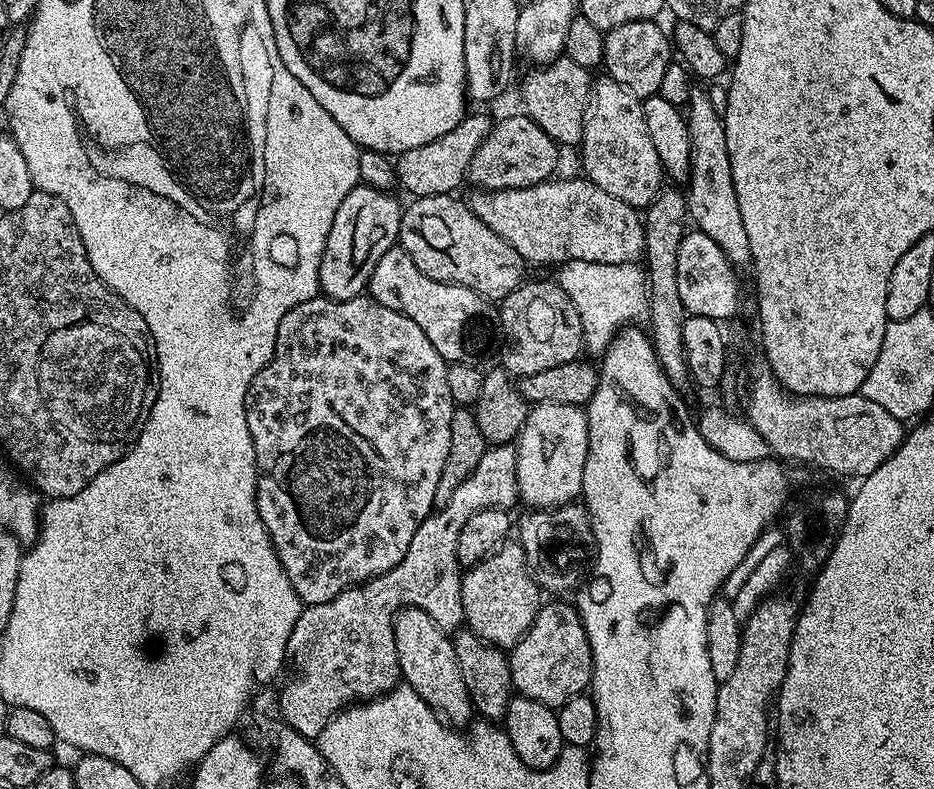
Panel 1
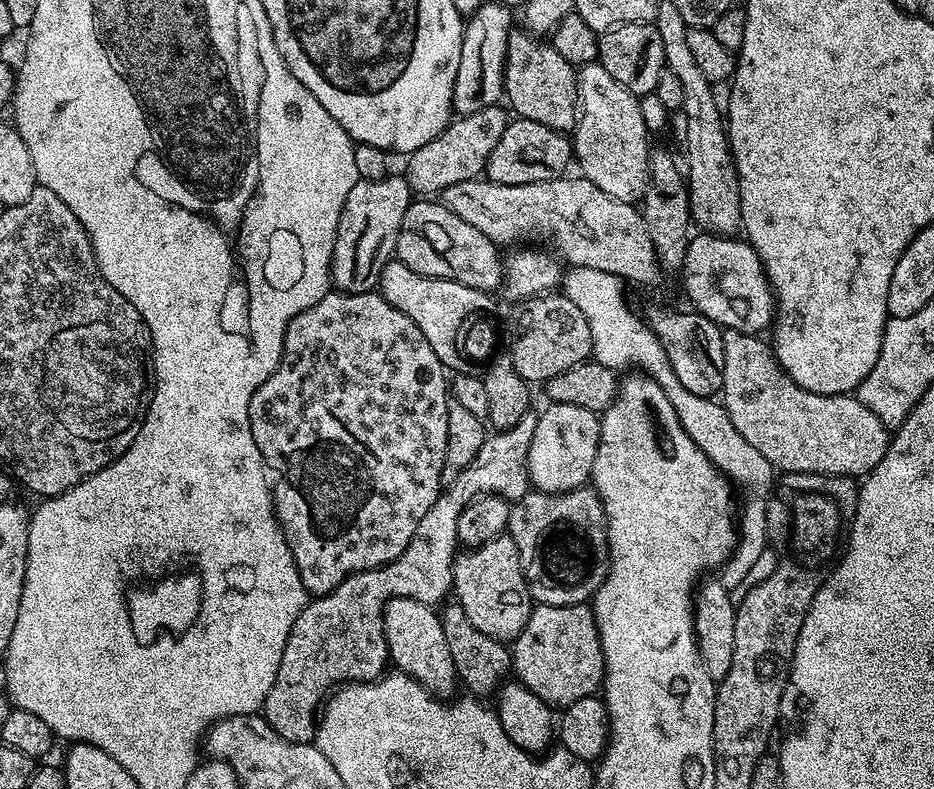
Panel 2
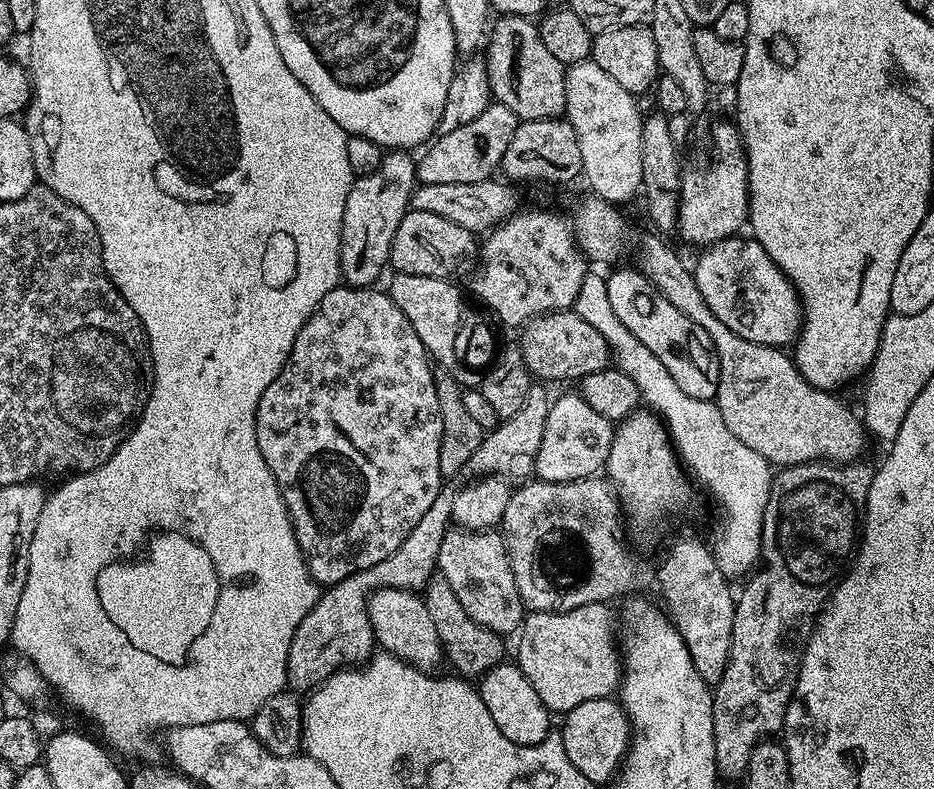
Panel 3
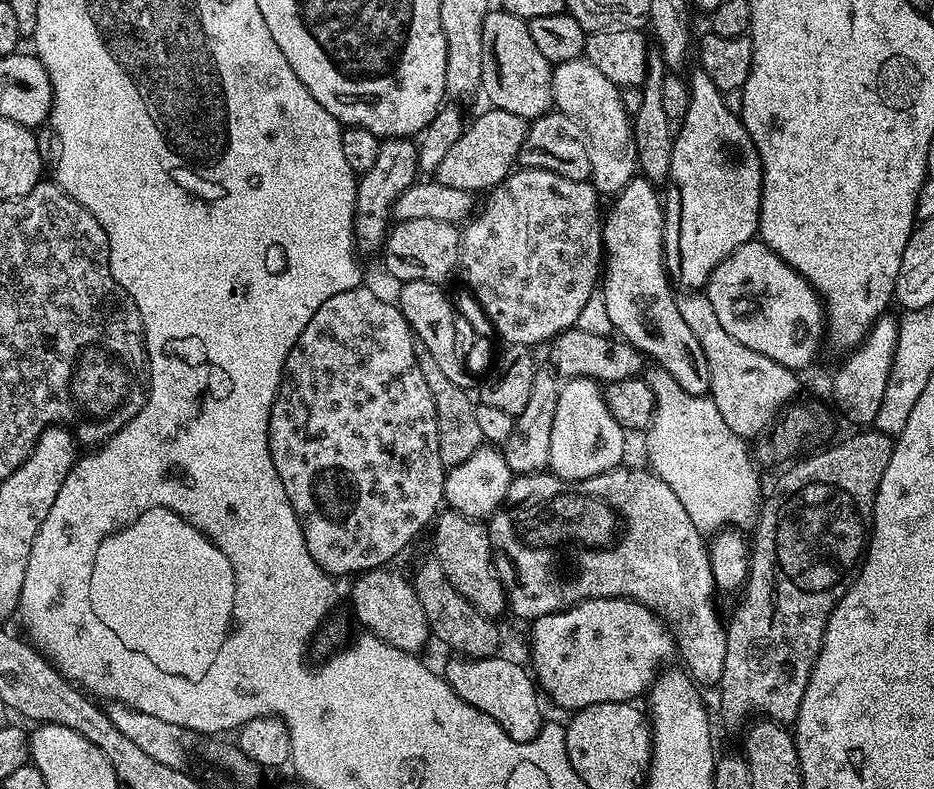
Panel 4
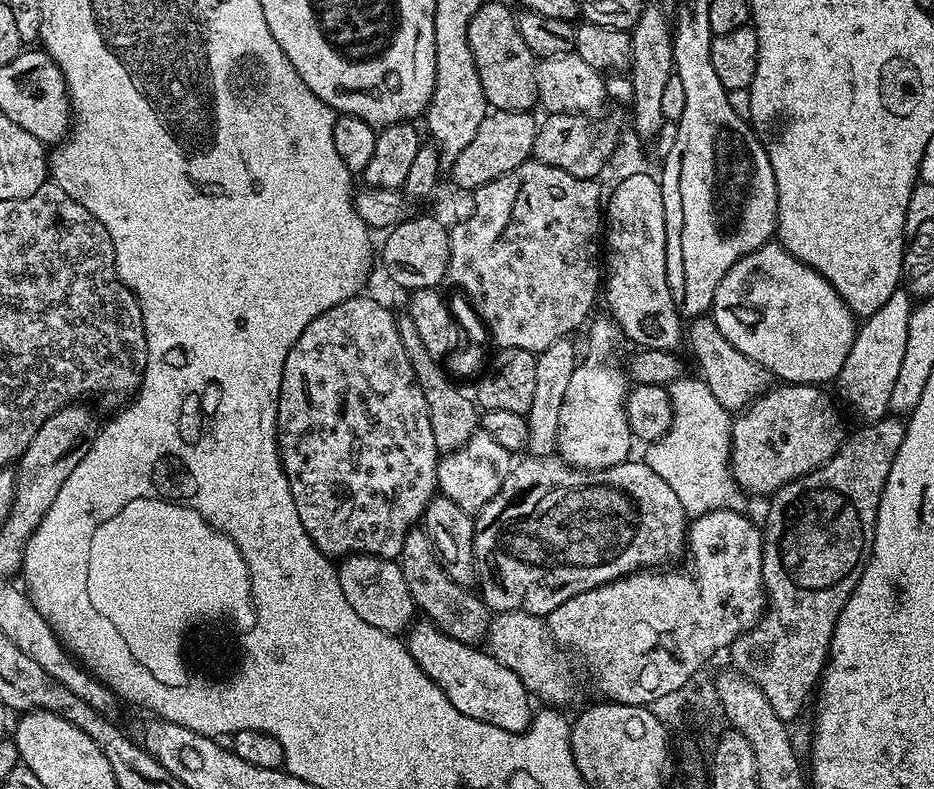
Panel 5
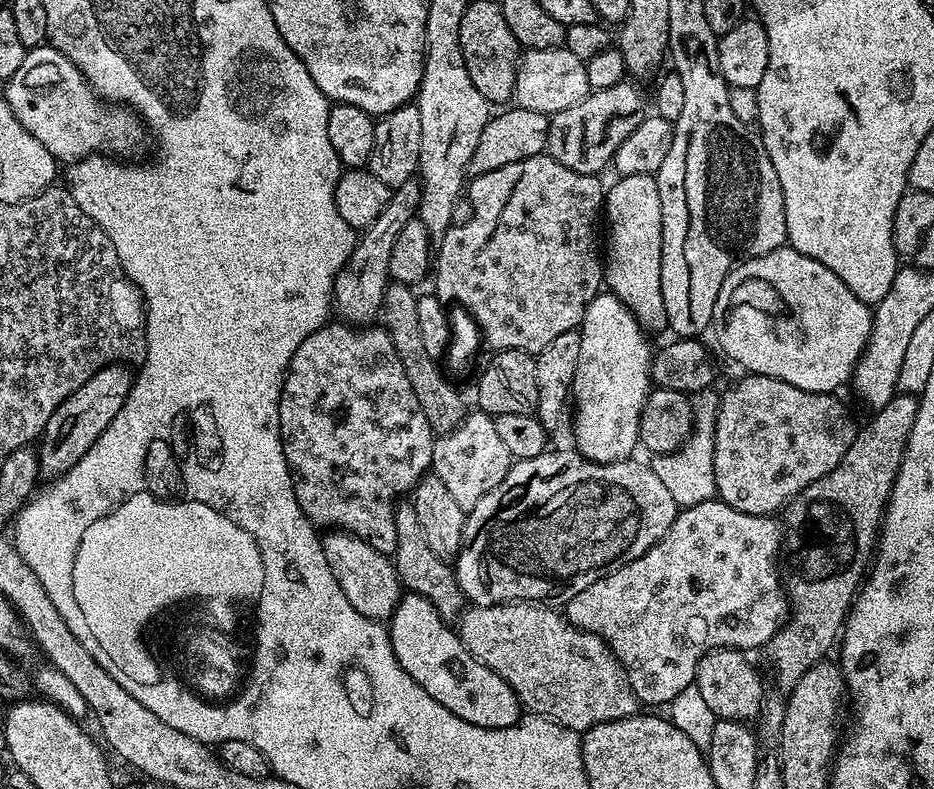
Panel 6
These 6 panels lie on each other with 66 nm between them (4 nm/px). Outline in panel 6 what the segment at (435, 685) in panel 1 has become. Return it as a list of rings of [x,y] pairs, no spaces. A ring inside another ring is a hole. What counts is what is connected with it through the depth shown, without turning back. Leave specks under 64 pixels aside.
[[[332,530],[321,539],[320,545],[326,554],[326,562],[330,562],[330,570],[334,570],[334,578],[338,578],[338,586],[342,586],[342,594],[346,594],[350,606],[371,620],[391,621],[394,610],[402,595],[402,585],[396,565],[385,553],[374,550],[362,538],[350,535],[349,532]]]

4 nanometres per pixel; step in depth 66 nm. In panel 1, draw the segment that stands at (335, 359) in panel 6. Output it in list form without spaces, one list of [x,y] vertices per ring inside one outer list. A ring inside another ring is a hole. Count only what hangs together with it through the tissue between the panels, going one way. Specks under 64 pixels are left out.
[[[317,294],[313,300],[291,308],[282,322],[278,322],[276,352],[272,360],[254,374],[246,394],[244,413],[254,442],[256,467],[261,473],[268,472],[268,488],[260,486],[256,490],[256,509],[272,540],[278,562],[286,578],[290,578],[290,586],[294,586],[301,605],[330,602],[353,584],[365,584],[367,580],[398,566],[406,554],[406,546],[410,546],[414,538],[414,530],[418,530],[418,526],[422,526],[424,519],[433,512],[438,478],[442,478],[442,466],[446,466],[446,454],[450,454],[450,418],[454,405],[450,386],[446,386],[447,369],[448,364],[442,354],[434,350],[418,322],[410,322],[406,314],[398,314],[398,310],[390,310],[367,295],[349,300],[329,300],[327,296]]]

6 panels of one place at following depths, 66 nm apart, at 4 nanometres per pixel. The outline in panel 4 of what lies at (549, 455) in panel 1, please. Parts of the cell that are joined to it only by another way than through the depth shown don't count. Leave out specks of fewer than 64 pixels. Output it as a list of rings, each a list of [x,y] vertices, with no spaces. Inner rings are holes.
[[[586,376],[568,378],[561,383],[558,410],[554,410],[554,426],[550,429],[548,468],[563,480],[594,478],[611,468],[621,467],[626,429],[610,414],[601,385]]]

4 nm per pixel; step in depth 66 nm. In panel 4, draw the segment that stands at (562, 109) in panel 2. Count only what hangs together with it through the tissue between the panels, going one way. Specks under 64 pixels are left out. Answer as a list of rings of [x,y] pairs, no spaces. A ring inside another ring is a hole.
[[[489,10],[482,22],[480,88],[491,107],[518,114],[525,122],[543,116],[553,107],[552,70],[553,65],[534,46],[527,20],[503,10]]]

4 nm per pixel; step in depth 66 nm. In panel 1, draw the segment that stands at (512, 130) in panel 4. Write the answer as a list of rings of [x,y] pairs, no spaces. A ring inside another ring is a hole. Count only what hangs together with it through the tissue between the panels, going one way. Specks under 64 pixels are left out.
[[[468,114],[458,126],[454,126],[454,130],[450,130],[450,134],[442,134],[440,140],[426,142],[426,146],[414,146],[414,150],[399,153],[394,160],[399,187],[404,187],[412,198],[455,193],[455,188],[465,183],[470,158],[474,158],[478,146],[488,137],[493,123],[493,117]]]

